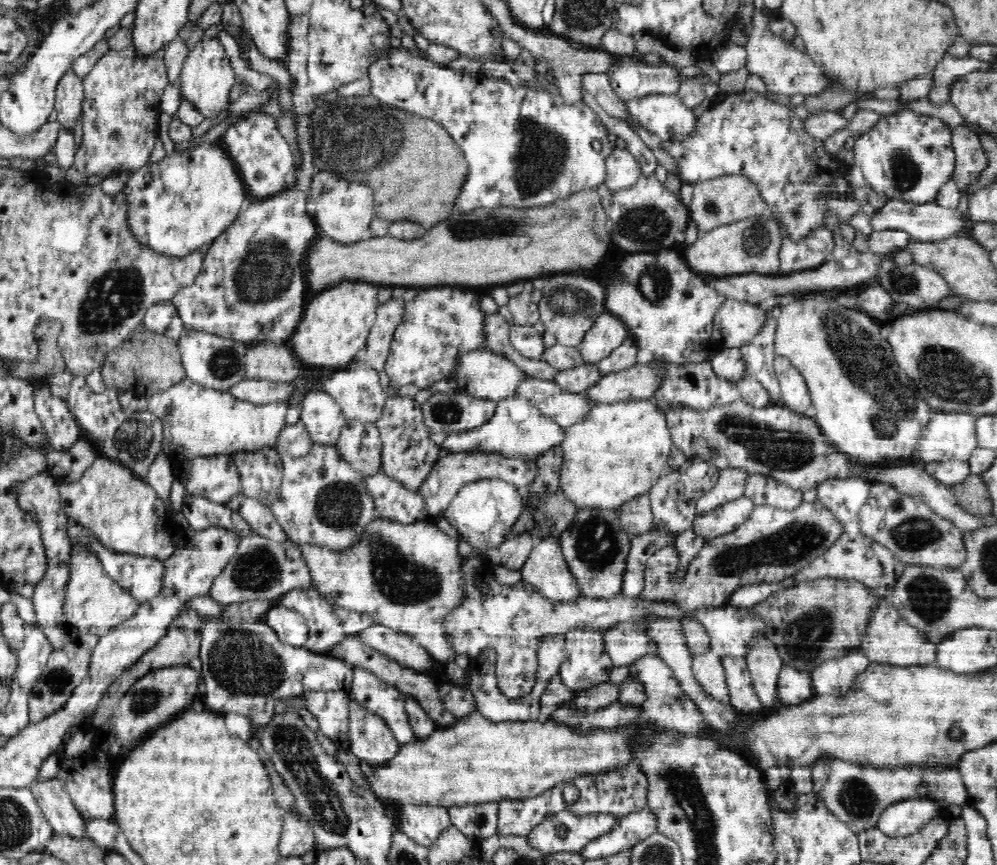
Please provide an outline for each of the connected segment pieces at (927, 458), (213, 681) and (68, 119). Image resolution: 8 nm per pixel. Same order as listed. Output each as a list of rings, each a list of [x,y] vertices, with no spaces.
[[[933,412],[915,448],[925,463],[960,460],[968,462],[978,447],[975,420],[964,412]]]
[[[209,594],[188,602],[185,610],[195,610],[201,616],[201,645],[203,679],[202,702],[216,713],[232,712],[244,715],[252,725],[263,727],[276,716],[275,705],[286,696],[302,698],[304,692],[348,691],[354,672],[342,659],[329,654],[315,653],[306,648],[295,648],[280,641],[276,631],[258,620],[253,623],[224,621],[224,605]]]
[[[71,68],[64,72],[55,91],[57,121],[62,130],[73,130],[80,118],[81,106],[84,100],[83,82]]]

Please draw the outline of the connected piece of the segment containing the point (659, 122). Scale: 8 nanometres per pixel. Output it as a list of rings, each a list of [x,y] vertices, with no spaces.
[[[652,95],[627,101],[627,110],[640,126],[662,141],[682,140],[695,129],[695,111],[684,105],[677,95]]]

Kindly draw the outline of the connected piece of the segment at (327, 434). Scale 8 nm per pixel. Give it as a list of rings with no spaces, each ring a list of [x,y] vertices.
[[[316,388],[308,391],[302,400],[300,421],[313,442],[336,447],[347,418],[332,396]]]

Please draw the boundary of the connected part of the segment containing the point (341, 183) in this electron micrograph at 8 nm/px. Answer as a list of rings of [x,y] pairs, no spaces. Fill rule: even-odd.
[[[316,172],[310,182],[309,194],[316,202],[314,221],[321,234],[344,245],[362,241],[376,214],[371,187],[342,178],[335,172]]]

